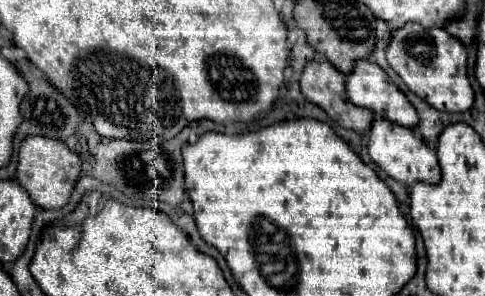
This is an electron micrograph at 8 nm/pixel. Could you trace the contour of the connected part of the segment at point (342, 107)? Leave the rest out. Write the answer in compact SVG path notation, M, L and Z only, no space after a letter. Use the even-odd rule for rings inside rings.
M310 60L302 70L300 90L306 100L318 104L340 126L364 132L370 126L372 112L346 100L346 92L342 92L342 80L344 74L338 72L330 62Z

